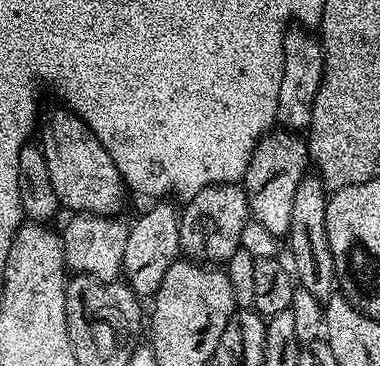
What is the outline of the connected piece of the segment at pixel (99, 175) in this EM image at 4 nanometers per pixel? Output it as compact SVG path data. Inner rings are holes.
M68 108L60 109L51 111L46 118L44 115L46 126L40 127L39 139L58 203L64 209L66 206L69 212L78 214L120 215L127 187L119 168L115 168L115 160L111 160L107 148L103 148L101 141L90 132L80 116Z

